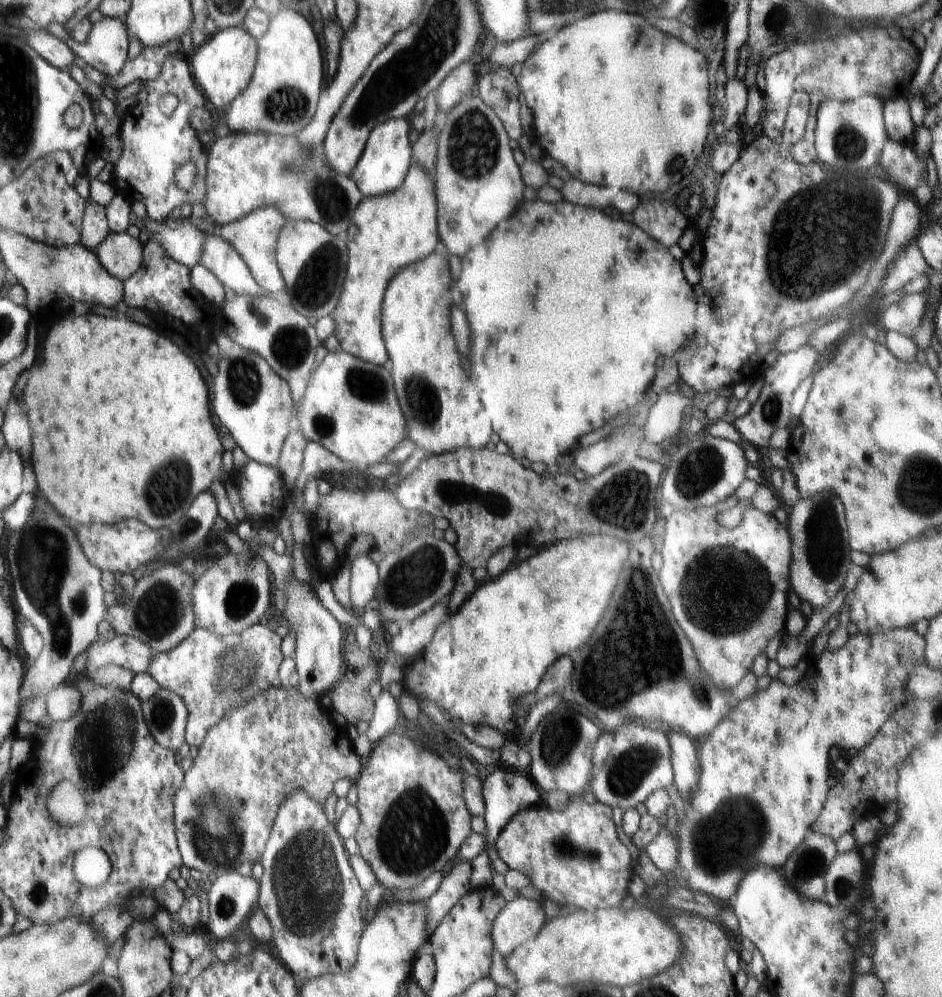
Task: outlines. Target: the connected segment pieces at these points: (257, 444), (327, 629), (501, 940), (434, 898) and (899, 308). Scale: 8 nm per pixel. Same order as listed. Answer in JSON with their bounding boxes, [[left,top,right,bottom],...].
[[212,331,296,469],[284,576,344,702],[493,897,547,958],[427,861,472,942],[880,293,921,338]]

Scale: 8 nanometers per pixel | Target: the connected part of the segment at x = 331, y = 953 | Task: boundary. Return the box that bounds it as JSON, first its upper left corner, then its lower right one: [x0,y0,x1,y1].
[257,789,366,981]

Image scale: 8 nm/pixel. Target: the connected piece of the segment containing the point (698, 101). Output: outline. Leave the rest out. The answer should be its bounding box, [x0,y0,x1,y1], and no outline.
[518,10,714,194]

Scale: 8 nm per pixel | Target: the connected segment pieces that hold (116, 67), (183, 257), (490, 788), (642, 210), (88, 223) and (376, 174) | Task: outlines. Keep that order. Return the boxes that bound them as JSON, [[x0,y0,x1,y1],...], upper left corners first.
[[67,17,129,77],[144,220,207,268],[483,766,541,846],[632,202,688,248],[81,200,110,253],[351,118,414,197]]

